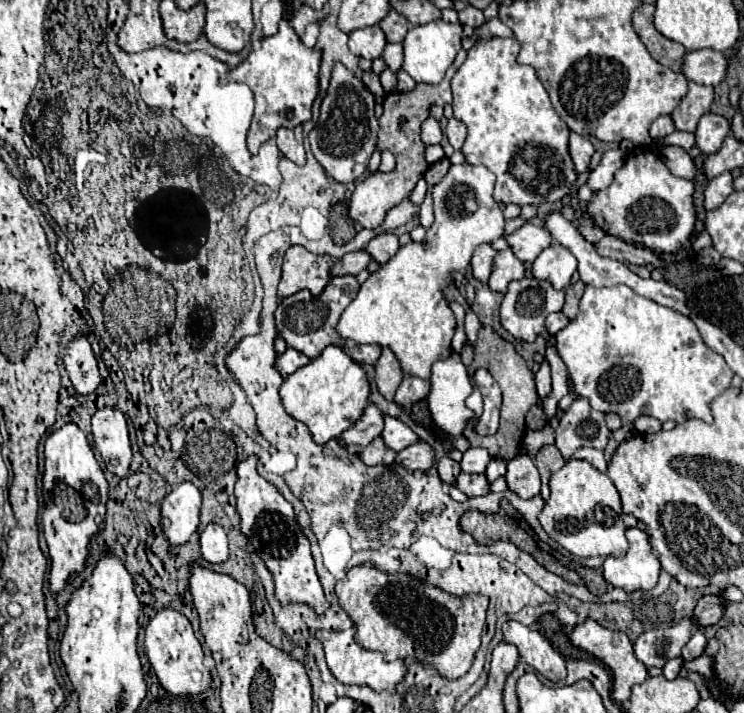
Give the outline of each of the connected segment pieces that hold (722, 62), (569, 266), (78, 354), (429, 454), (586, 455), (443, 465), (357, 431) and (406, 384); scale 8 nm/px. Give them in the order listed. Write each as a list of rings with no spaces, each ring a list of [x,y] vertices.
[[[714,49],[690,51],[684,57],[682,73],[690,81],[698,81],[702,85],[718,85],[722,79],[726,79],[728,57],[726,53],[720,53]]]
[[[554,241],[548,249],[544,249],[538,259],[532,263],[532,273],[536,279],[550,281],[556,289],[564,289],[570,285],[570,279],[576,271],[576,257],[558,241]]]
[[[78,333],[68,343],[66,357],[64,357],[64,367],[66,367],[66,373],[68,373],[70,381],[74,383],[76,391],[80,395],[94,393],[96,387],[104,381],[100,371],[98,371],[94,351],[92,351],[88,339],[82,333]]]
[[[424,441],[410,445],[410,449],[400,451],[396,457],[396,463],[400,463],[402,467],[406,467],[410,471],[428,471],[434,465],[434,461],[436,461],[436,453]]]
[[[578,449],[572,459],[584,459],[588,461],[590,465],[594,465],[598,471],[606,471],[606,461],[604,461],[604,453],[598,451],[598,449]]]
[[[444,455],[444,457],[438,461],[436,469],[438,469],[438,475],[440,475],[440,479],[442,479],[444,483],[448,483],[448,485],[454,485],[456,477],[460,475],[460,463],[452,461],[448,455]]]
[[[368,405],[366,413],[362,415],[362,421],[358,421],[358,425],[354,425],[352,429],[348,429],[346,433],[342,433],[340,441],[346,447],[358,445],[358,447],[366,447],[372,443],[372,439],[376,439],[384,429],[384,415],[376,405]]]
[[[406,375],[398,387],[398,393],[394,397],[394,401],[402,407],[410,407],[412,403],[424,399],[430,391],[430,381],[428,379],[420,379],[414,375]]]

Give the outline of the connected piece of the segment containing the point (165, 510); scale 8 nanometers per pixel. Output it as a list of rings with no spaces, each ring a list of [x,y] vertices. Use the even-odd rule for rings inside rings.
[[[190,481],[178,485],[162,503],[162,529],[172,545],[182,545],[198,529],[202,493]]]

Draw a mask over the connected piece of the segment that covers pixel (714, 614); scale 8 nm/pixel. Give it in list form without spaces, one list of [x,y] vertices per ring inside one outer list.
[[[716,593],[716,595],[704,595],[696,609],[694,609],[694,615],[698,617],[698,625],[700,627],[706,627],[706,625],[714,625],[720,621],[720,617],[724,615],[724,595],[722,593]]]

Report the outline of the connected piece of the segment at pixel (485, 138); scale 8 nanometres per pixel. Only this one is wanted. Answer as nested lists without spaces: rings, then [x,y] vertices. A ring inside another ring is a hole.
[[[500,37],[490,39],[482,45],[472,47],[468,51],[464,65],[452,77],[454,117],[466,123],[468,127],[468,137],[462,151],[468,163],[480,163],[488,167],[492,173],[496,173],[494,199],[498,203],[504,203],[504,205],[516,203],[520,207],[540,205],[540,203],[560,201],[566,195],[574,193],[574,213],[576,217],[582,217],[584,211],[578,203],[578,189],[574,189],[578,173],[574,171],[574,163],[568,153],[570,129],[554,111],[550,97],[544,85],[538,81],[534,69],[528,65],[520,65],[516,61],[518,51],[520,51],[520,45],[516,39],[500,39]]]

